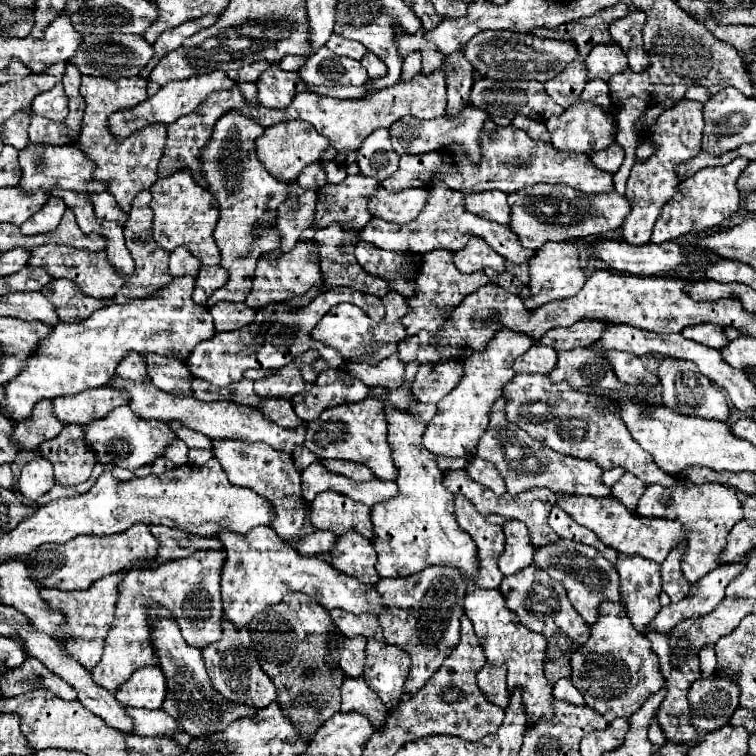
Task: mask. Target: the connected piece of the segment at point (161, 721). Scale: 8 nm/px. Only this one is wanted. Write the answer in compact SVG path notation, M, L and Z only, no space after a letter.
M126 709L132 719L134 719L134 727L136 733L146 737L146 735L170 735L174 731L180 731L178 723L174 723L174 719L170 719L170 715L166 715L162 709Z

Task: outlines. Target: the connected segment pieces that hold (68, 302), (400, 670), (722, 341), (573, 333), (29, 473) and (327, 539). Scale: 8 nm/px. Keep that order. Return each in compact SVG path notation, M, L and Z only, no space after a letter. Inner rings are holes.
M54 279L50 283L50 303L56 307L60 321L66 323L82 321L106 305L102 299L84 295L70 279Z
M376 639L368 641L364 679L368 687L382 699L388 713L396 711L402 701L404 683L410 671L410 657L404 655L400 647L378 643Z
M708 323L686 327L686 331L682 331L682 335L686 335L686 339L694 339L694 341L698 341L698 343L702 343L706 347L714 347L718 351L728 345L724 329L708 325Z
M582 321L582 323L574 323L574 327L558 327L554 331L548 331L540 343L546 343L550 347L554 347L556 351L560 349L574 349L574 347L590 347L592 343L600 341L604 329L608 327L608 323L604 321Z
M36 455L36 459L32 459L30 463L24 465L22 475L16 483L16 489L26 499L36 501L44 493L48 493L52 489L52 485L54 485L54 475L52 475L50 463L46 463L46 459L42 459L40 455Z
M314 531L310 535L304 535L298 539L298 553L300 555L320 555L328 553L330 547L334 547L336 537L330 531Z

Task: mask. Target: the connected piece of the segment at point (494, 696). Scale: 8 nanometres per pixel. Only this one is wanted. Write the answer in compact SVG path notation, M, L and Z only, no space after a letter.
M484 665L478 675L476 675L478 689L484 693L486 701L498 705L498 707L508 707L508 689L506 689L506 669L504 667L490 667Z

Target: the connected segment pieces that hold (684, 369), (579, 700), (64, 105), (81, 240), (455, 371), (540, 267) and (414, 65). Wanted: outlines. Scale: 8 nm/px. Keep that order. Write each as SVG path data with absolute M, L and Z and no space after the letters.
M666 357L660 367L658 367L658 377L660 377L660 385L662 385L662 397L664 397L664 405L678 411L680 415L696 415L696 417L704 417L704 419L718 419L718 421L726 421L728 419L728 403L722 395L720 389L716 389L712 385L710 379L706 379L698 367L694 367L694 363L686 361L686 359L674 359L674 357Z
M570 679L556 681L556 685L554 685L554 697L562 699L562 701L568 701L572 705L584 705L584 697L576 691L576 687L570 683Z
M58 83L58 87L54 87L46 93L40 93L34 99L30 109L32 109L32 113L48 117L52 121L64 121L68 115L68 97L64 93L62 83Z
M66 209L62 221L60 221L60 224L54 230L54 233L50 233L48 237L50 237L50 243L62 243L62 245L86 249L86 247L90 247L90 241L92 241L86 235L80 231L74 213L70 209Z
M444 361L436 365L420 367L414 381L412 393L422 403L438 403L448 395L464 377L464 361Z
M546 243L536 257L530 259L530 291L534 297L524 299L526 307L546 305L556 299L566 299L576 295L586 281L584 271L580 269L578 261L578 243Z
M414 53L414 55L408 55L406 59L404 59L404 67L402 67L402 79L410 79L412 75L416 75L416 73L420 73L420 57L418 57L418 53Z

